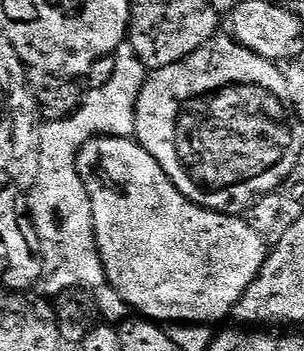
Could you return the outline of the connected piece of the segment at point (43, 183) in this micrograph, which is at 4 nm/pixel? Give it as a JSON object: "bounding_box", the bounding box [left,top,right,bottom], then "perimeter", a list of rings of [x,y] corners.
{"bounding_box":[28,41,148,325],"perimeter":[[[123,41],[114,55],[116,69],[108,85],[100,85],[95,91],[87,90],[77,111],[67,119],[51,119],[41,124],[40,137],[40,177],[36,177],[36,185],[28,193],[28,210],[34,220],[34,228],[40,237],[42,246],[42,277],[40,291],[43,296],[53,297],[65,291],[84,290],[93,294],[100,315],[107,324],[118,325],[127,318],[126,302],[106,281],[106,270],[98,252],[98,242],[94,232],[92,217],[92,201],[88,197],[88,189],[84,189],[84,181],[78,175],[78,150],[89,139],[109,137],[111,139],[129,139],[136,132],[136,109],[138,98],[148,78],[148,69],[140,61],[136,49],[128,41]]]}

